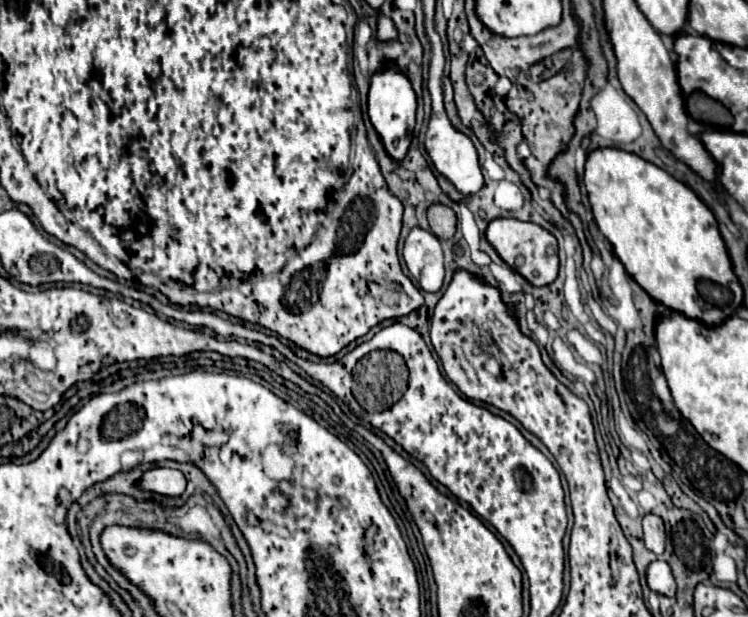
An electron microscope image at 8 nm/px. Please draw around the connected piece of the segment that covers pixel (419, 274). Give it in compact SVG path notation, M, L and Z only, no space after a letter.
M413 228L403 246L403 258L411 276L423 290L439 290L443 284L443 250L437 236L423 228Z

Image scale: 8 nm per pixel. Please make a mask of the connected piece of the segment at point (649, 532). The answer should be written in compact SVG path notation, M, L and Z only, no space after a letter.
M645 514L643 516L643 532L645 532L645 546L655 554L663 554L663 548L665 548L663 520L655 514Z

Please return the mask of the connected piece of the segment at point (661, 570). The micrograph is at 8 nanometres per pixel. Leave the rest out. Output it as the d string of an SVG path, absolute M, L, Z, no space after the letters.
M655 560L653 564L649 564L647 584L653 592L659 592L663 596L675 596L675 580L669 564L665 564L663 560Z

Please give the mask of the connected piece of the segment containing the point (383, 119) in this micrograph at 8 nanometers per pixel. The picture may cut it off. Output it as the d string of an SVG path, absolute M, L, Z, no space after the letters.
M387 66L383 72L377 72L371 76L371 88L369 88L369 120L379 134L385 152L395 162L401 162L409 150L411 134L415 126L415 108L417 98L411 88L411 82L395 68Z

